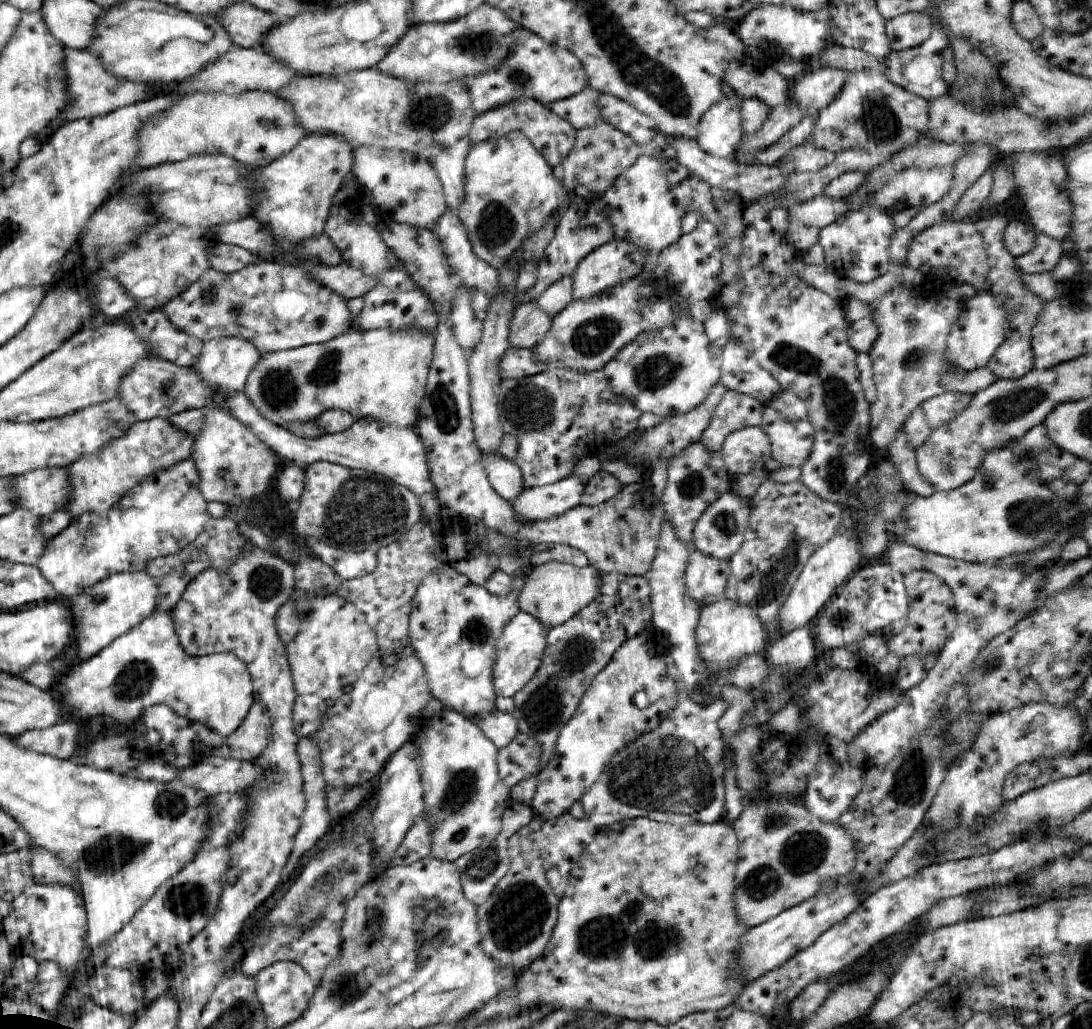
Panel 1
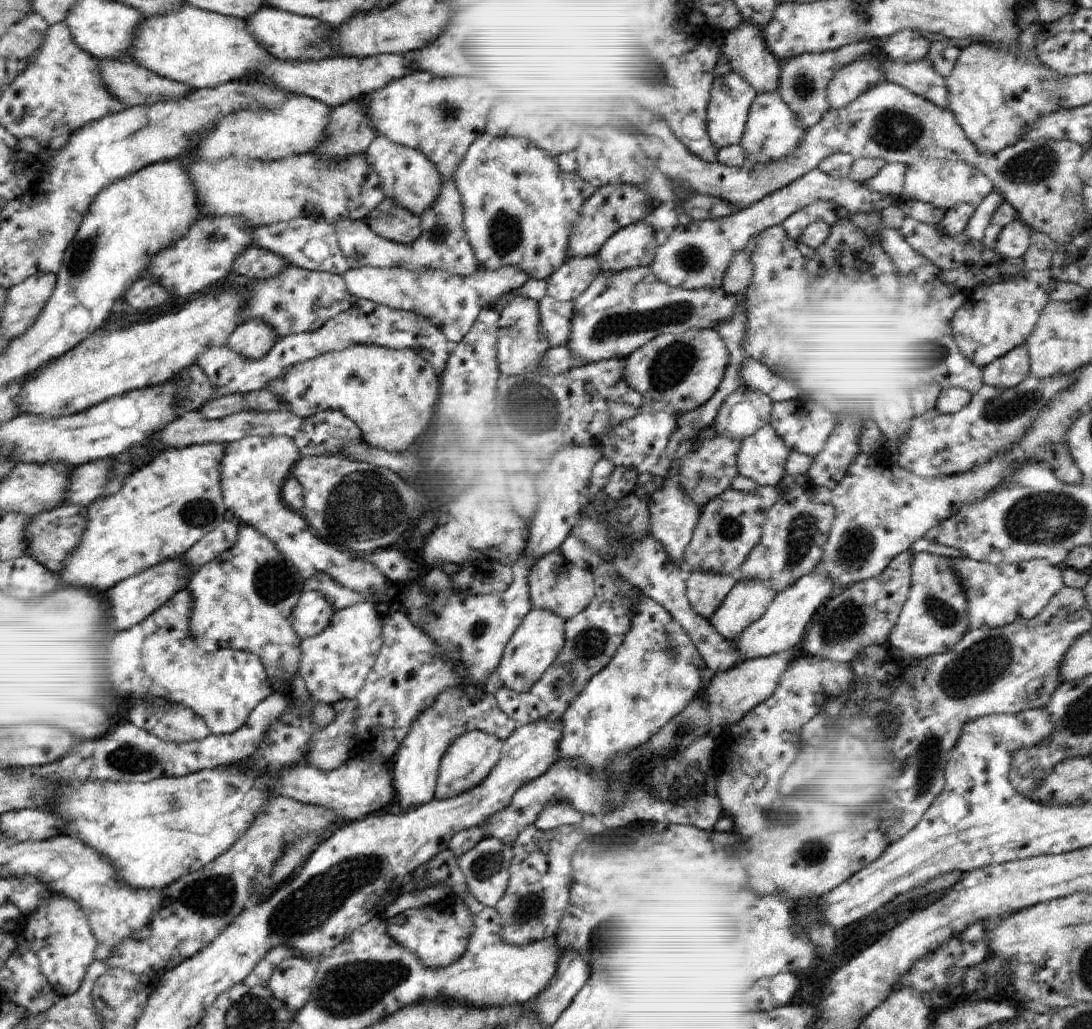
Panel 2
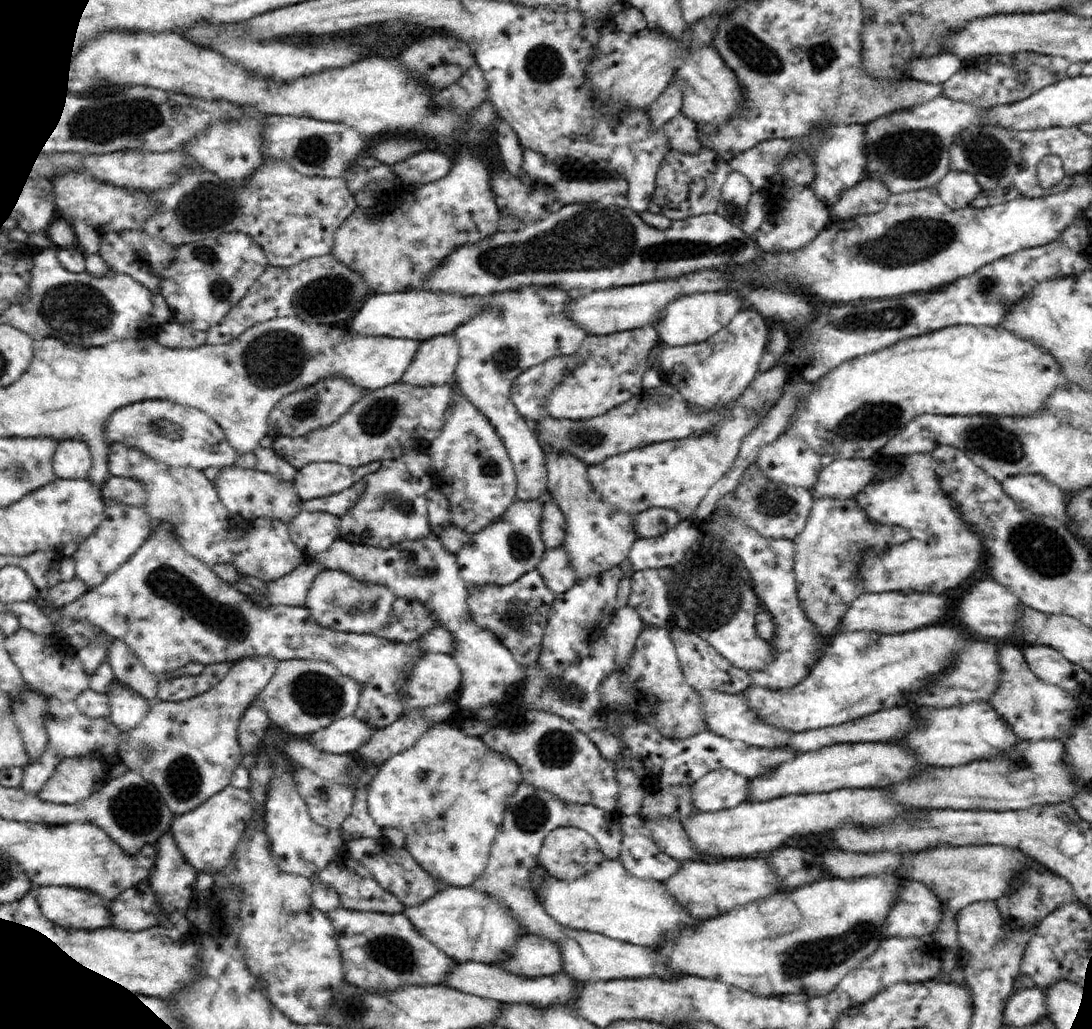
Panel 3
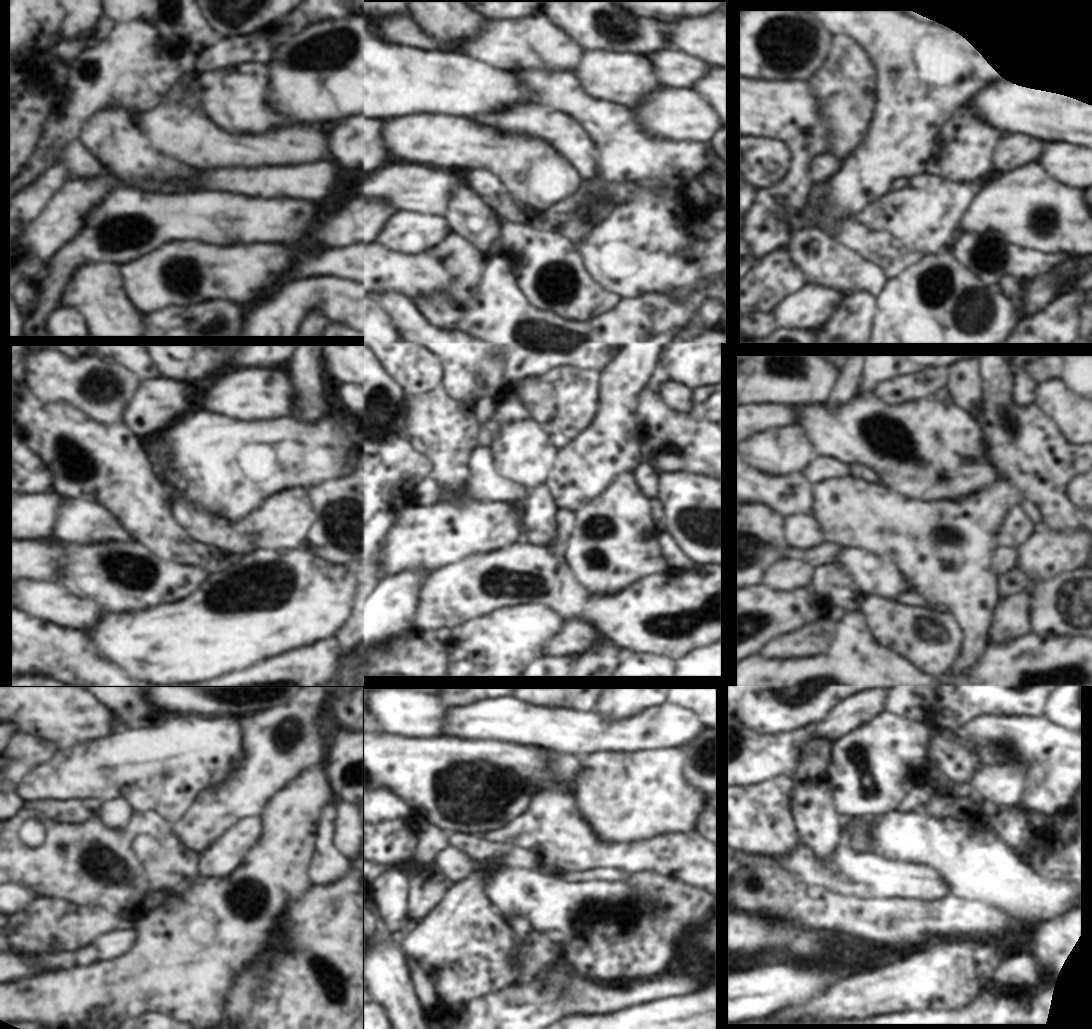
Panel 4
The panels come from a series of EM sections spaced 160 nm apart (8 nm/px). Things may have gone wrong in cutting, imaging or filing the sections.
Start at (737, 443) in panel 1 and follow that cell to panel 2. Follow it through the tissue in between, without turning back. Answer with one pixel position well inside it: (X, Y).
(763, 456)

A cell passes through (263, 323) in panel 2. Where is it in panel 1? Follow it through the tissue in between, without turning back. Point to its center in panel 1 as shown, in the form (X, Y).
(226, 363)

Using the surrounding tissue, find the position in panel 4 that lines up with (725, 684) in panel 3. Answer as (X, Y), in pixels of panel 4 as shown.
(374, 337)

